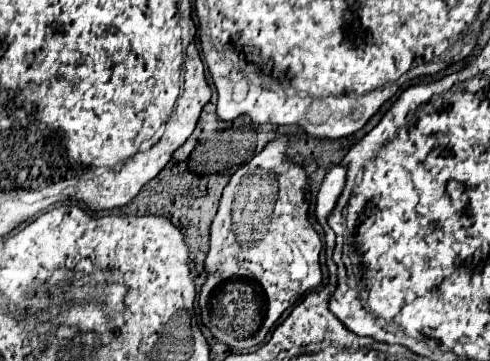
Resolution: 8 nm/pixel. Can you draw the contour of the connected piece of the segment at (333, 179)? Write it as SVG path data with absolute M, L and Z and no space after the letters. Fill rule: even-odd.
M335 165L335 167L331 167L327 171L327 175L325 175L325 179L323 179L321 187L319 187L317 205L315 205L315 217L317 217L317 223L323 227L325 237L333 235L333 231L327 225L327 215L335 207L343 185L345 185L345 167Z

